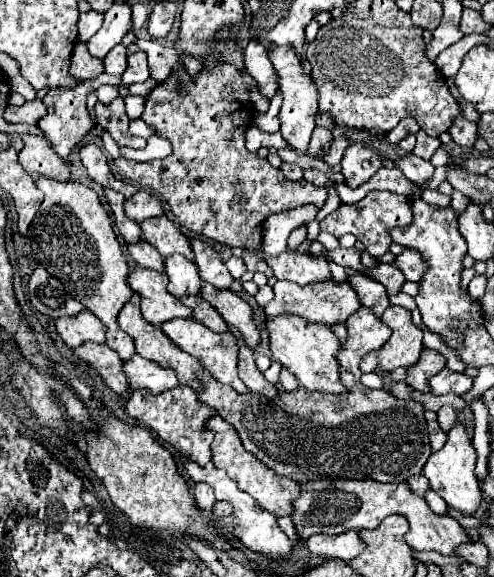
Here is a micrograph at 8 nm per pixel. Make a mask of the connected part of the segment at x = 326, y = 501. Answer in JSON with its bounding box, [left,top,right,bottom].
[293,480,473,556]

